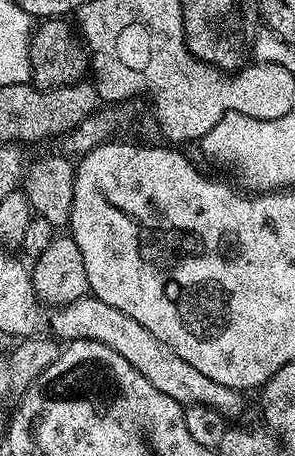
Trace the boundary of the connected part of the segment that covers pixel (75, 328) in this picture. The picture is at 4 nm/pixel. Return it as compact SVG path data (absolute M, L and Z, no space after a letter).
M93 297L77 299L61 308L55 315L58 316L54 319L55 333L53 334L59 340L91 339L108 345L108 349L116 349L116 353L120 353L120 357L124 357L124 361L128 361L132 369L144 373L144 377L148 377L148 382L156 385L160 393L172 397L172 401L186 407L208 405L230 421L237 420L234 418L246 407L245 401L242 400L245 399L243 392L232 389L228 385L220 385L220 381L212 381L212 377L200 373L200 369L188 365L188 361L172 353L172 349L168 349L164 341L152 337L152 333L148 333L148 329L144 329L140 321L128 317L128 313L120 313L120 309L112 309L112 305L104 305L104 301Z

